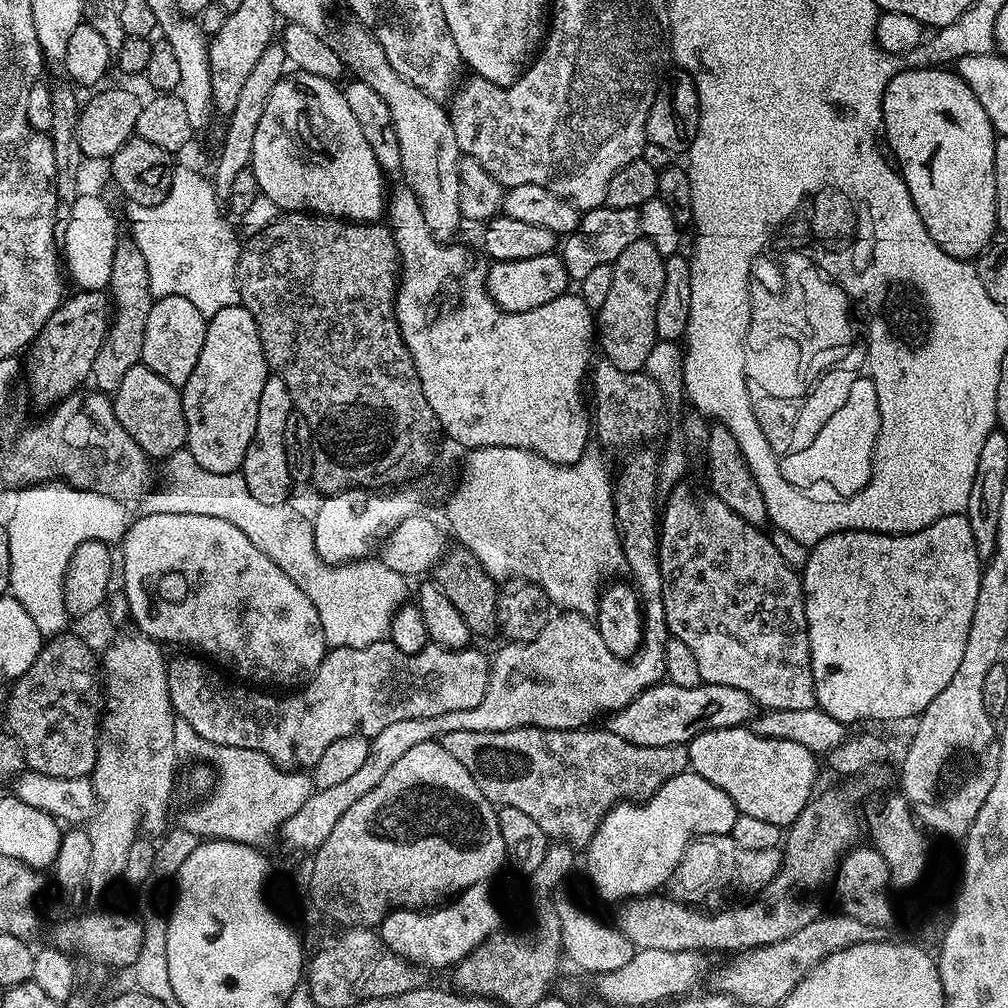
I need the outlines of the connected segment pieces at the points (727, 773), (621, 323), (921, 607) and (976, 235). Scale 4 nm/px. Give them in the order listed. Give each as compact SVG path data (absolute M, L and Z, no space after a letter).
M745 726L703 732L693 740L689 740L686 747L691 771L706 778L706 782L718 786L718 790L726 793L734 802L739 814L751 814L753 818L762 818L765 822L787 826L796 821L798 814L802 814L802 810L817 791L815 790L817 753L806 750L806 746L798 746L798 742L764 738L754 734L751 727Z
M641 238L630 242L612 263L614 278L606 302L598 309L598 344L600 340L603 359L618 366L618 370L641 371L646 358L650 358L650 350L654 350L657 342L654 314L658 311L658 298L662 298L662 282L666 278L665 259L648 240Z
M967 515L943 516L930 526L917 532L889 534L886 532L835 532L811 545L808 561L802 568L804 586L804 605L806 622L810 638L810 658L814 674L816 703L830 718L838 718L845 726L852 726L859 720L908 720L919 717L930 706L930 702L941 694L950 683L950 678L957 673L961 665L962 653L965 652L966 638L970 631L970 622L974 615L977 601L982 557L978 554L974 542L974 530L970 530Z
M923 66L924 68L908 68L897 71L894 78L884 91L884 101L882 102L882 121L883 135L888 135L888 144L892 147L892 152L896 155L895 163L898 165L898 171L901 178L906 182L910 190L910 198L914 198L914 206L918 210L918 218L926 226L930 238L938 242L938 246L946 254L953 256L955 260L971 261L979 257L990 244L993 243L994 233L997 231L996 226L996 195L994 194L994 146L996 145L996 131L992 129L990 118L986 110L982 110L982 102L974 94L974 90L967 85L955 71L943 72L945 69L940 66Z

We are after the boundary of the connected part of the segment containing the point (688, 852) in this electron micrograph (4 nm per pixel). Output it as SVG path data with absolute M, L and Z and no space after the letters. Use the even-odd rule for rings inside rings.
M706 834L705 836L696 836L686 846L686 850L682 854L682 858L676 867L674 877L674 885L681 897L688 902L696 902L699 896L712 896L716 892L716 884L724 892L752 892L748 894L759 894L765 888L767 880L770 883L776 876L776 871L780 868L782 852L779 847L770 850L742 850L742 846L738 846L738 842L734 842L734 838L729 834Z

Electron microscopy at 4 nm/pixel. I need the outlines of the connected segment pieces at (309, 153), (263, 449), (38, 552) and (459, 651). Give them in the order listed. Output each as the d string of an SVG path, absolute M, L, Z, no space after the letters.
M296 70L285 75L278 86L270 90L266 110L262 110L258 131L254 134L250 167L254 178L258 178L261 196L270 198L277 209L335 216L349 222L376 222L386 212L386 177L350 106L346 106L343 91L336 86L333 81L309 72Z
M269 374L266 386L262 386L262 395L258 398L258 426L254 426L254 438L250 438L242 469L246 486L250 494L258 498L258 502L284 504L287 496L294 491L290 466L286 466L286 418L290 418L293 410L286 382L282 382L280 376Z
M41 482L21 487L17 492L20 493L16 496L12 517L6 521L10 542L10 578L8 579L10 595L22 604L27 614L30 614L44 638L59 636L67 629L64 627L70 622L63 596L64 579L67 567L70 566L71 556L84 542L123 541L130 523L129 505L123 500L115 500L106 494L87 492L85 488L73 488L67 482Z
M385 638L374 642L368 648L328 648L324 653L322 662L318 666L318 670L301 687L305 687L301 692L296 692L293 696L271 696L268 693L271 691L268 690L257 690L255 687L245 686L243 683L240 683L241 685L231 684L222 673L215 672L208 664L203 664L203 662L208 662L201 659L199 655L184 655L188 656L176 656L168 660L170 702L172 703L172 710L176 713L177 717L190 722L194 734L198 734L206 742L221 744L222 746L245 748L246 750L258 750L258 754L266 754L266 758L270 758L278 767L285 770L312 770L319 758L322 757L322 754L325 753L326 748L333 745L340 738L348 738L350 735L371 738L378 735L382 730L386 730L386 726L390 726L394 722L402 722L402 718L438 718L438 714L450 714L454 710L470 710L474 706L478 706L478 702L482 702L482 698L486 694L488 666L490 663L489 657L487 655L483 656L475 646L469 646L467 648L443 648L429 642L418 654L407 656L406 654L402 654L402 650L398 650L398 646L394 646L391 640Z

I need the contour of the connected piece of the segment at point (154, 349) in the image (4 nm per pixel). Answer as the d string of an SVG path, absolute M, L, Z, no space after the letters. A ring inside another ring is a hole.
M162 296L152 301L150 318L146 318L146 334L142 337L141 361L158 374L166 378L175 388L183 389L198 366L198 354L202 354L202 342L206 342L208 321L205 316L190 302L190 298L181 296Z

